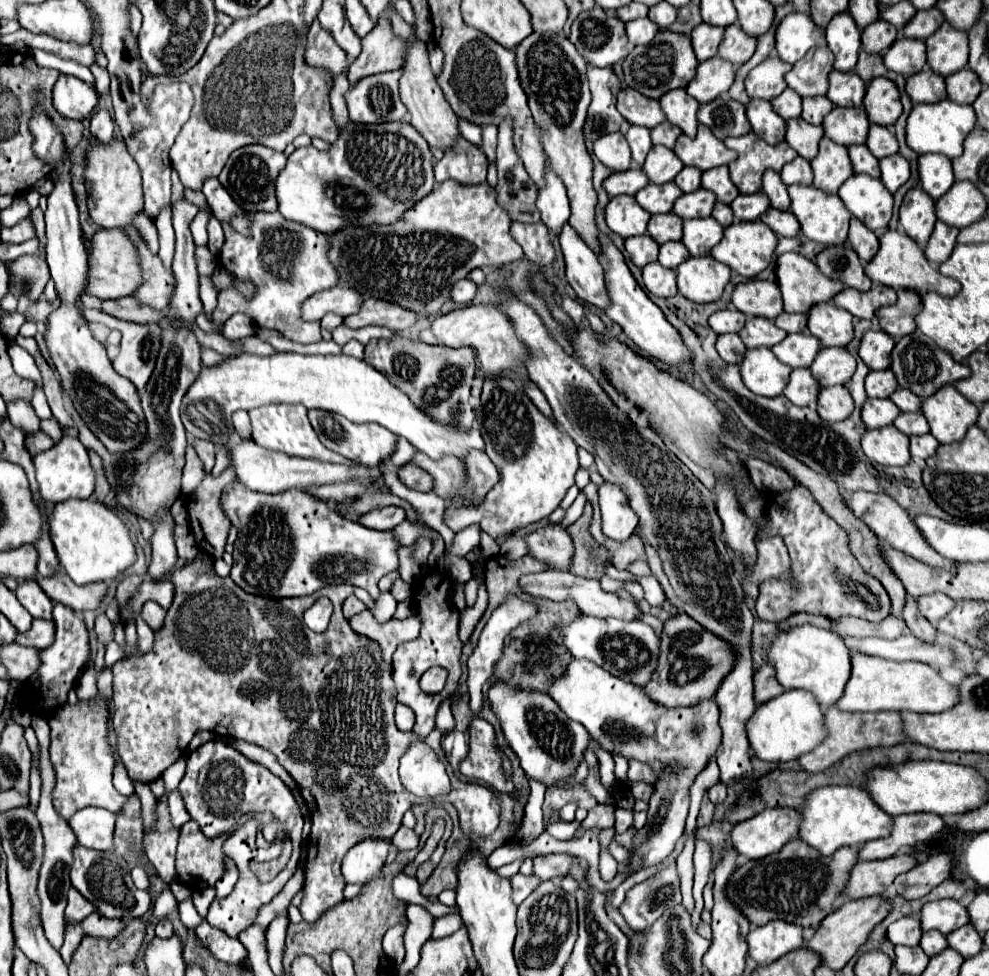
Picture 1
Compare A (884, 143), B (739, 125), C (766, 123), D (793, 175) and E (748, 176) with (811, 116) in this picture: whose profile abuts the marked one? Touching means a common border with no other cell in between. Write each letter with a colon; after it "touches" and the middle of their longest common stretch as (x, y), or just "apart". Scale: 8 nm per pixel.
A: apart
B: apart
C: apart
D: apart
E: apart

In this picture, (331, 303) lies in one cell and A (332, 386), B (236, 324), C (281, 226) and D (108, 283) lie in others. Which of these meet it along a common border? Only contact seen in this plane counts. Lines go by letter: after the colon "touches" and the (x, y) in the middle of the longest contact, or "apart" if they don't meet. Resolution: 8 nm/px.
A: apart
B: apart
C: touches (308, 298)
D: apart

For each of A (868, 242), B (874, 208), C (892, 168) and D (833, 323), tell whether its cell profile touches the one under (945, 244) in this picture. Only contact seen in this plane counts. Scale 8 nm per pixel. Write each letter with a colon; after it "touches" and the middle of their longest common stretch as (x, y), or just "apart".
A: apart
B: apart
C: apart
D: apart

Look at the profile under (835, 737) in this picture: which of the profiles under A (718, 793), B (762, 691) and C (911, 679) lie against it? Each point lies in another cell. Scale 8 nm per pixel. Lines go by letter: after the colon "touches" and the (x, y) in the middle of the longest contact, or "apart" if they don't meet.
A: apart
B: apart
C: touches (865, 711)

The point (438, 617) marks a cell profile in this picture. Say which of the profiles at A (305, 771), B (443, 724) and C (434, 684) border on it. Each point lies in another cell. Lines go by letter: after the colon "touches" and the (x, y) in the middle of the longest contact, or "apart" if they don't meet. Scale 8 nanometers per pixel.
A: touches (393, 682)
B: touches (438, 708)
C: touches (444, 682)

